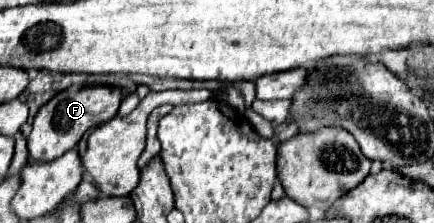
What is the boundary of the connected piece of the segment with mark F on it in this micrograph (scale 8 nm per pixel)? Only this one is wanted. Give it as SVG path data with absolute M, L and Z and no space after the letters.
M72 86L62 94L56 94L34 118L32 132L28 136L28 152L34 162L52 162L64 152L72 150L82 134L96 128L118 114L122 102L122 90L116 86Z

